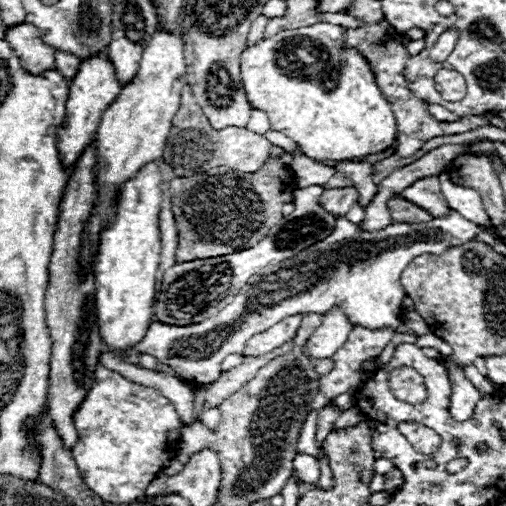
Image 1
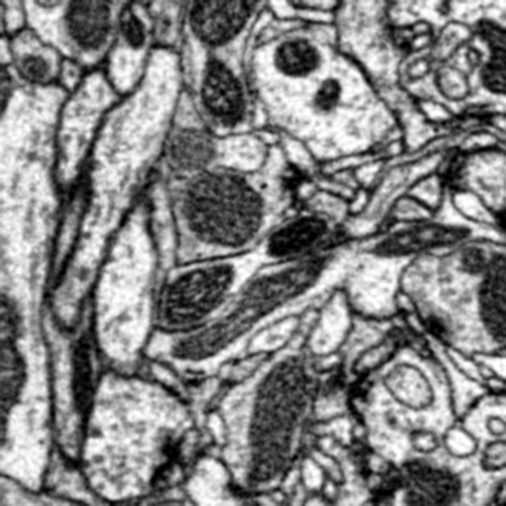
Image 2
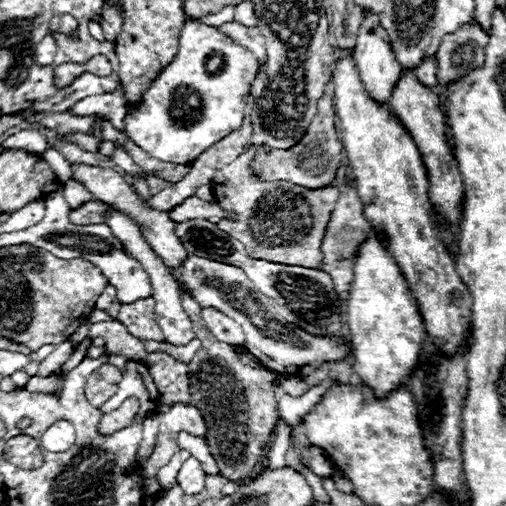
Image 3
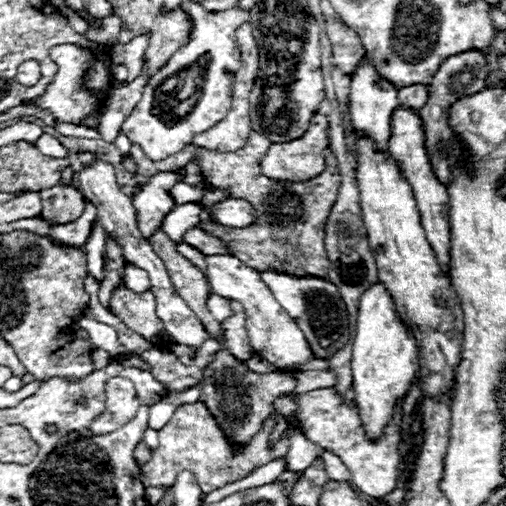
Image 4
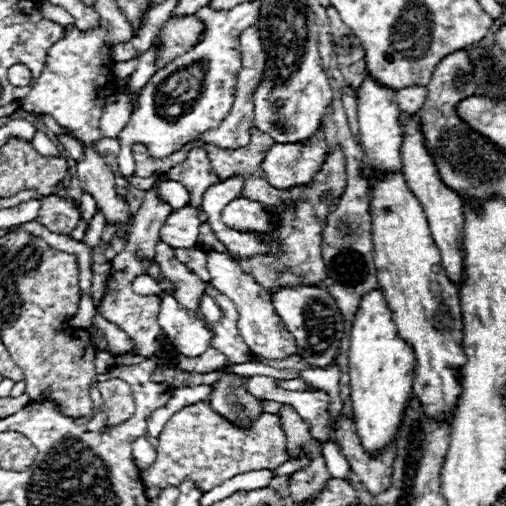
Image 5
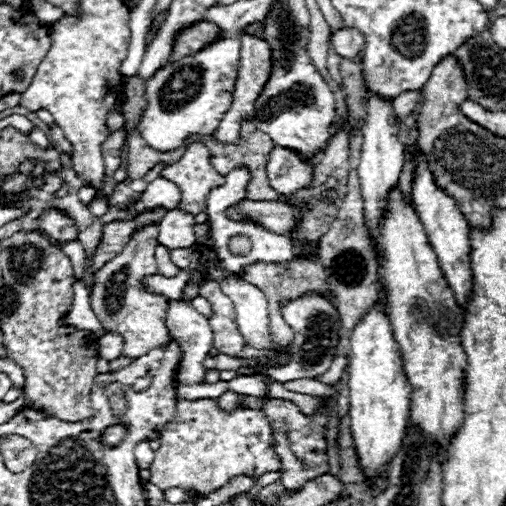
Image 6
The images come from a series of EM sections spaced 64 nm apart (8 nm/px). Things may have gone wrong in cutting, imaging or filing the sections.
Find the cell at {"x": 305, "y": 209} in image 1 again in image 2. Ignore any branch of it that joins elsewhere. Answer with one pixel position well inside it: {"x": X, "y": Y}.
{"x": 306, "y": 189}

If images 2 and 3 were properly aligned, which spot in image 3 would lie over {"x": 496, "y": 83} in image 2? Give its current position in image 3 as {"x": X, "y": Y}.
{"x": 23, "y": 75}

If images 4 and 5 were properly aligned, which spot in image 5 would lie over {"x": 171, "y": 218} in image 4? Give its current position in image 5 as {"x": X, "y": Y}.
{"x": 174, "y": 220}

